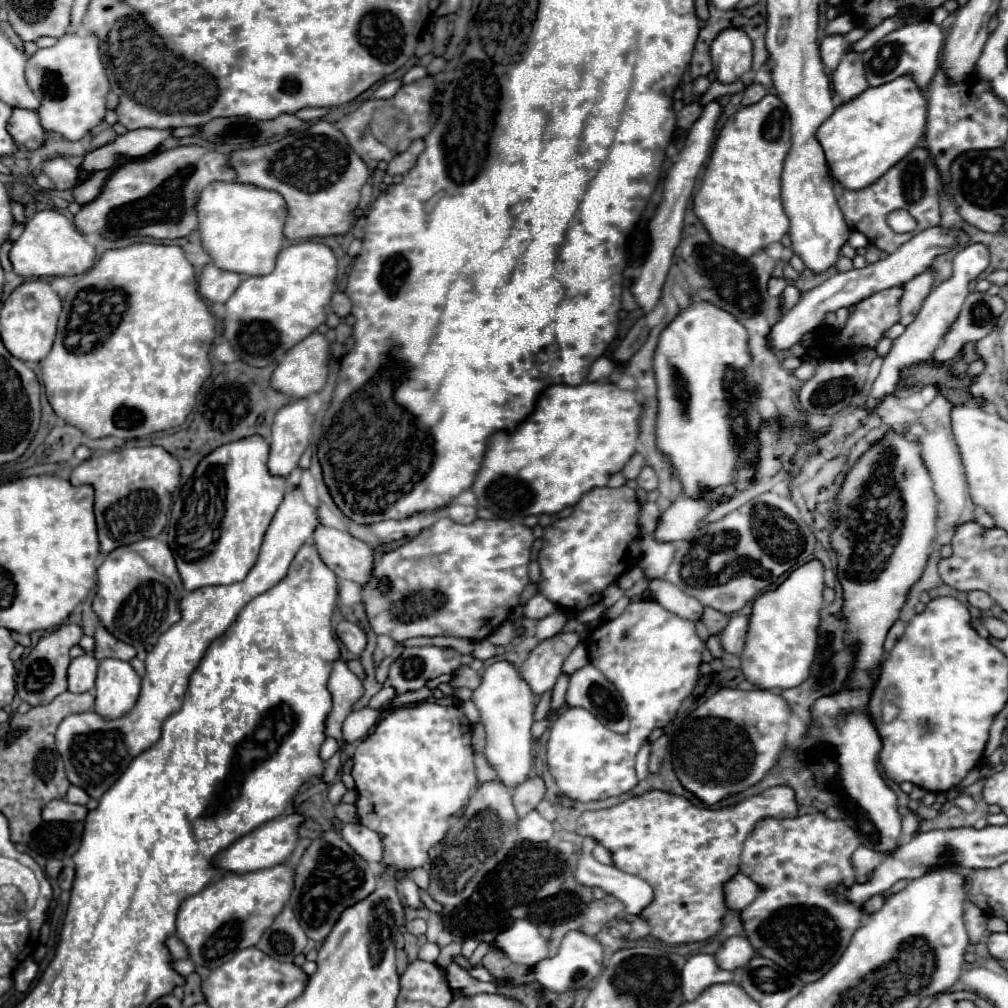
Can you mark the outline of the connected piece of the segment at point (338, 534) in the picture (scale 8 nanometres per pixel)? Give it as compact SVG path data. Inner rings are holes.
M318 524L314 534L314 546L324 564L338 576L356 584L366 584L374 566L374 552L368 544L356 540L348 532Z

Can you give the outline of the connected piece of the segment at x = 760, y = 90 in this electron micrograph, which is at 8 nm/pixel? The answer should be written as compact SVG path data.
M750 84L746 90L744 90L744 98L742 98L742 106L750 106L750 104L756 104L760 102L764 96L768 94L768 90L762 86L762 84Z

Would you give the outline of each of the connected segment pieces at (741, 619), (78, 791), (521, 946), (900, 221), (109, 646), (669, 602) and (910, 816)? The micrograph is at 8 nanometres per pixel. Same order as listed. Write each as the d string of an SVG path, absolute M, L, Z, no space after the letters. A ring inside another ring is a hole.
M734 614L720 634L720 642L728 654L740 654L744 650L746 630L748 630L748 616Z
M70 786L70 788L68 788L68 794L66 794L66 800L72 802L72 804L82 804L82 806L86 806L90 798L88 798L88 794L86 794L82 788Z
M516 920L508 930L496 934L494 948L504 952L512 962L530 968L548 958L548 944L530 920Z
M896 210L896 212L892 212L892 214L888 216L888 224L890 224L890 228L892 228L894 232L900 232L900 234L904 234L904 232L914 232L914 228L916 228L916 220L914 220L906 210Z
M98 626L96 634L94 634L94 652L92 656L100 662L106 658L118 658L124 662L130 662L136 656L136 650L120 640L116 640L112 634L108 634L108 630L104 626Z
M650 580L648 592L652 600L656 600L658 604L682 618L698 620L702 616L702 604L694 596L688 596L686 592L670 584L668 580Z
M914 808L902 818L902 832L904 832L906 836L912 836L912 834L918 832L918 816L916 816Z

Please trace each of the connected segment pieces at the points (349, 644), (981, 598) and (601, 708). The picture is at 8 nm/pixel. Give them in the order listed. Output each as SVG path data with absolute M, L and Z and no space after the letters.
M342 620L338 622L336 626L336 636L342 640L342 644L352 652L352 654L360 654L366 646L366 634L360 626L348 622L348 620Z
M972 590L972 592L968 592L968 602L974 606L974 608L978 608L978 610L990 610L992 606L994 606L994 600L986 594L986 592L982 592L982 590Z
M592 664L580 668L570 676L566 704L586 708L618 734L628 732L628 714L622 696L614 684L608 682L604 674Z

